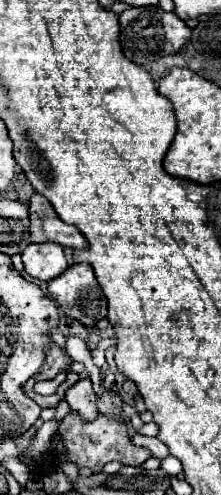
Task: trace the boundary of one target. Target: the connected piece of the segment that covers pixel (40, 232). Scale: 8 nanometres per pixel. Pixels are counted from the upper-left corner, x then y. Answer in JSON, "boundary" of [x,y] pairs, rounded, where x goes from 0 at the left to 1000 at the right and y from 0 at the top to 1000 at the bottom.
{"boundary":[[[172,390],[136,402],[136,475],[154,491],[262,491],[317,503],[398,503],[371,471],[271,446],[226,406]]]}

